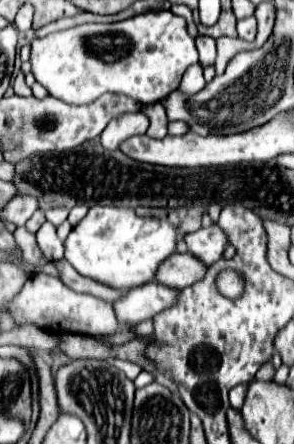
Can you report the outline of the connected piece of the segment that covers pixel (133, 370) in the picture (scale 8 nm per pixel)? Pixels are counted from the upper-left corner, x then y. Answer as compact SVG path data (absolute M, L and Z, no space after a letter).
M113 359L113 365L119 369L119 371L123 371L131 381L141 373L141 367L139 365L135 365L135 363L131 363L131 361L121 361L121 359Z

